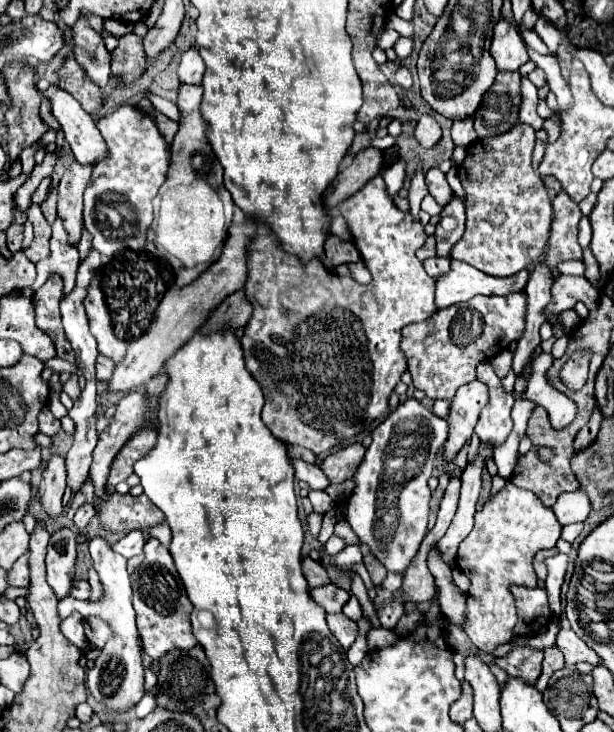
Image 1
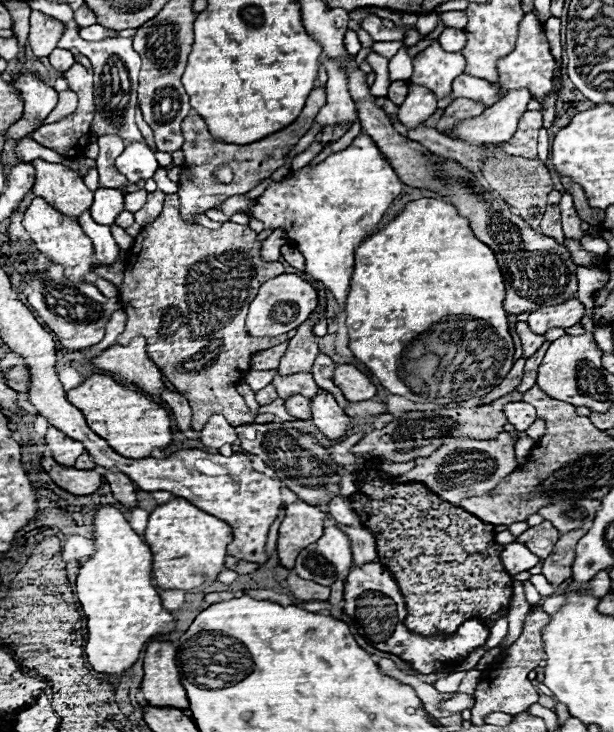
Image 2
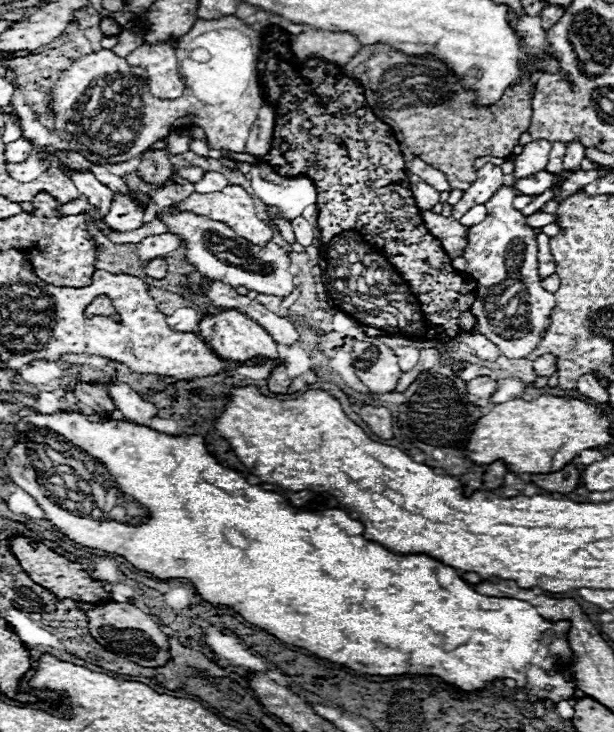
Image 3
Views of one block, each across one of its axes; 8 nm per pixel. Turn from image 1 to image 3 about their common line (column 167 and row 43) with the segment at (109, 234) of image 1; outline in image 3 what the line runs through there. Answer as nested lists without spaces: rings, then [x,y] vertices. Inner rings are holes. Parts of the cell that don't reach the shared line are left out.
[[[170,38],[154,44],[144,42],[126,56],[126,62],[130,66],[144,68],[144,72],[148,72],[150,92],[152,96],[162,100],[172,100],[182,96],[186,88],[180,76],[180,66],[172,42],[178,42],[178,38]]]

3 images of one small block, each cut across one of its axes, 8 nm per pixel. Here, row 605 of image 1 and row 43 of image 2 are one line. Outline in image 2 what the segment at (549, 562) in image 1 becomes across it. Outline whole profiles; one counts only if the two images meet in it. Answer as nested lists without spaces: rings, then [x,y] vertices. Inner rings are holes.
[[[550,16],[544,24],[546,28],[546,36],[550,40],[550,48],[552,48],[552,56],[556,62],[562,62],[562,48],[560,48],[560,20]]]

